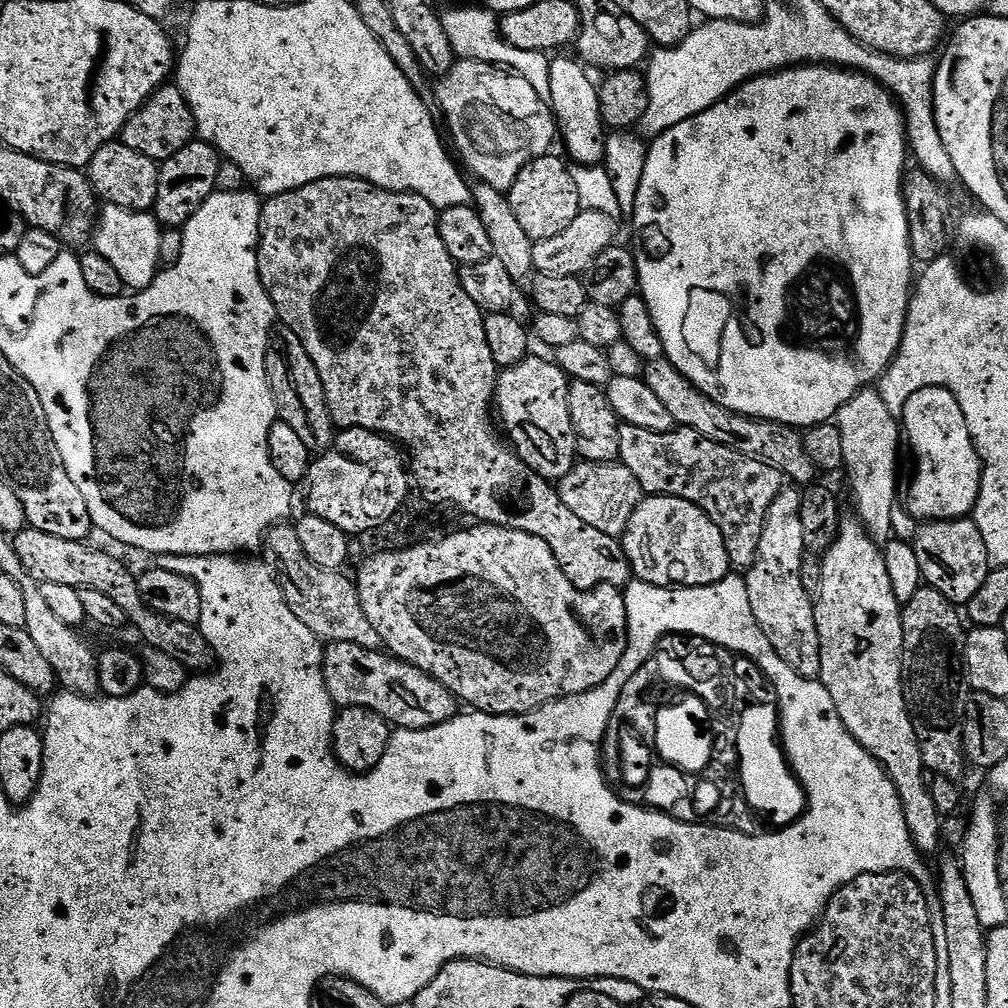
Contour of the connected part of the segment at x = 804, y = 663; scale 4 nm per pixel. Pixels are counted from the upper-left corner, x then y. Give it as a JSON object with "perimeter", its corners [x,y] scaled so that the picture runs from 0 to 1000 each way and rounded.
{"perimeter":[[[779,482],[773,490],[764,498],[764,504],[758,515],[756,530],[752,538],[750,556],[740,567],[740,580],[743,593],[743,603],[756,629],[764,635],[764,641],[794,671],[801,675],[811,674],[813,670],[813,635],[810,629],[810,612],[808,599],[802,596],[802,587],[794,576],[794,559],[800,555],[798,539],[796,538],[796,514],[794,513],[795,489],[789,483]]]}

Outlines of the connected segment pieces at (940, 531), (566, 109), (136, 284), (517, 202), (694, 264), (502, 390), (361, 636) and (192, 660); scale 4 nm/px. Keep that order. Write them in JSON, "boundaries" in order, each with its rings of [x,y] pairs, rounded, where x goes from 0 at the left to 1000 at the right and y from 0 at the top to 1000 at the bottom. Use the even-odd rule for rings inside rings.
{"boundaries":[[[[967,515],[926,516],[912,521],[909,533],[903,539],[913,563],[916,578],[931,585],[946,601],[958,601],[966,589],[970,589],[974,577],[978,577],[982,557],[977,548]]],[[[549,57],[545,62],[546,77],[542,95],[549,113],[549,122],[570,164],[594,164],[599,156],[599,122],[595,111],[594,88],[586,83],[580,66],[572,60]]],[[[106,201],[100,206],[99,219],[93,222],[93,248],[113,264],[123,284],[131,288],[146,286],[157,269],[155,261],[159,258],[160,223],[150,209],[122,207],[121,204]]],[[[541,153],[525,159],[509,174],[512,176],[508,179],[508,188],[503,188],[502,190],[506,208],[510,208],[510,216],[514,216],[518,228],[522,228],[529,240],[538,236],[550,236],[550,232],[558,229],[573,209],[569,183],[563,172],[564,164],[548,154]]],[[[790,65],[785,69],[741,79],[696,113],[681,121],[673,121],[673,125],[656,132],[642,144],[639,168],[625,213],[627,226],[631,229],[631,235],[625,241],[629,277],[633,293],[643,306],[651,331],[659,344],[659,353],[697,393],[724,409],[801,427],[811,421],[822,420],[829,408],[860,382],[857,381],[860,377],[868,378],[877,372],[892,344],[903,283],[907,278],[907,274],[901,271],[903,243],[895,191],[895,178],[899,170],[897,155],[899,159],[902,151],[897,116],[885,92],[864,75],[828,65]],[[806,254],[829,254],[829,258],[837,258],[840,281],[845,281],[847,306],[855,315],[851,331],[853,346],[847,351],[848,357],[853,360],[849,365],[829,365],[829,361],[821,361],[817,353],[806,353],[806,349],[786,349],[786,345],[778,345],[778,341],[770,337],[770,321],[774,321],[774,290],[779,290],[778,282],[782,282],[782,278],[786,278],[786,274],[790,274],[790,270],[794,270]]],[[[525,351],[513,361],[499,366],[490,377],[490,401],[496,404],[496,417],[504,428],[503,436],[516,457],[525,460],[531,468],[537,470],[559,469],[560,455],[565,452],[565,434],[567,420],[563,410],[563,383],[565,374],[547,356],[539,357],[536,353]]],[[[279,518],[266,525],[260,533],[260,555],[274,568],[288,605],[308,625],[313,634],[325,639],[347,637],[370,645],[378,642],[377,630],[363,613],[354,593],[353,580],[341,569],[312,562],[296,538],[296,530],[289,519]]],[[[26,522],[13,531],[11,537],[27,571],[37,580],[55,577],[76,585],[97,585],[97,589],[105,589],[109,597],[113,597],[123,606],[126,618],[132,619],[139,626],[144,640],[153,645],[161,645],[166,652],[173,653],[186,665],[202,665],[207,662],[205,659],[206,655],[208,659],[210,651],[209,640],[199,629],[197,622],[188,617],[162,611],[152,603],[148,603],[139,592],[139,586],[135,580],[136,572],[131,571],[120,557],[109,554],[100,547],[89,546],[83,536],[57,534],[31,522]]]]}

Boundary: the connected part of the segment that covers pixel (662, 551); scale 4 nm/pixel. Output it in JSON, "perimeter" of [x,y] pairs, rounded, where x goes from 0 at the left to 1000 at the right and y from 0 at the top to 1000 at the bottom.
{"perimeter":[[[642,491],[637,495],[620,516],[615,541],[630,574],[638,576],[639,579],[652,580],[654,583],[695,583],[713,579],[724,569],[726,563],[715,528],[708,522],[707,516],[687,498],[668,492]]]}

